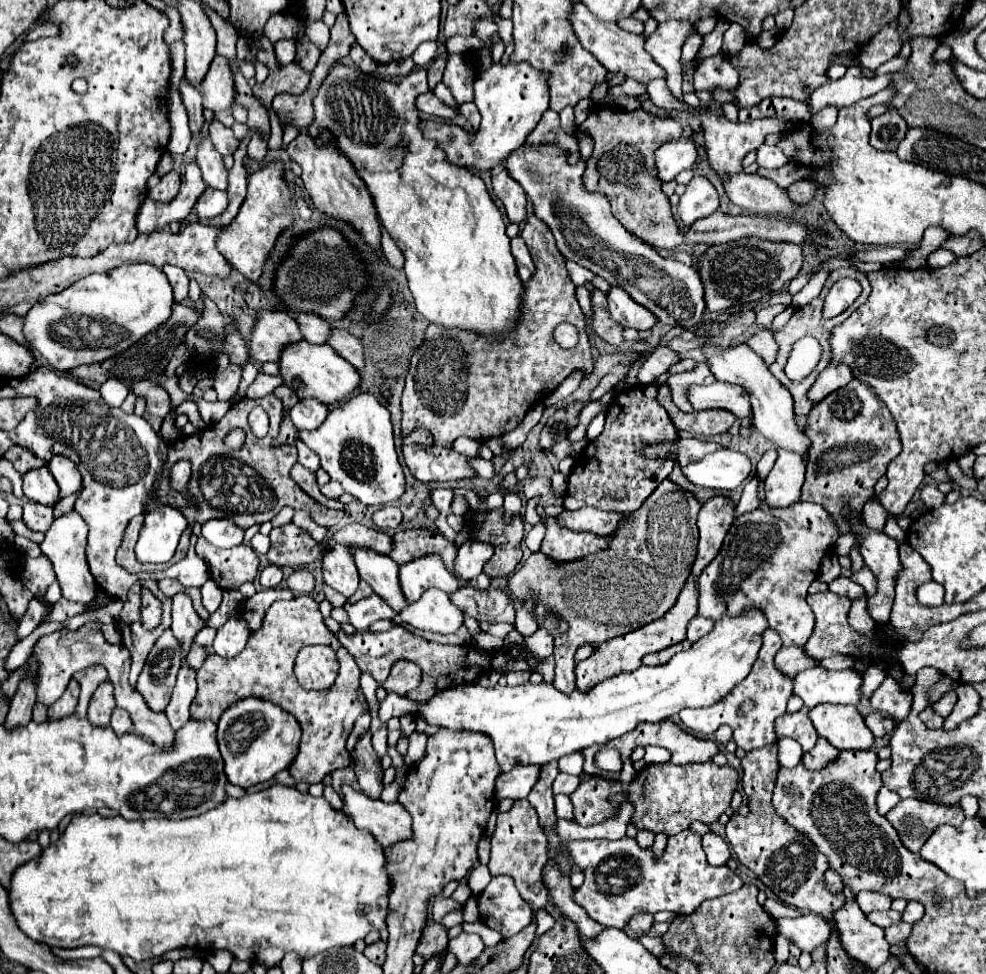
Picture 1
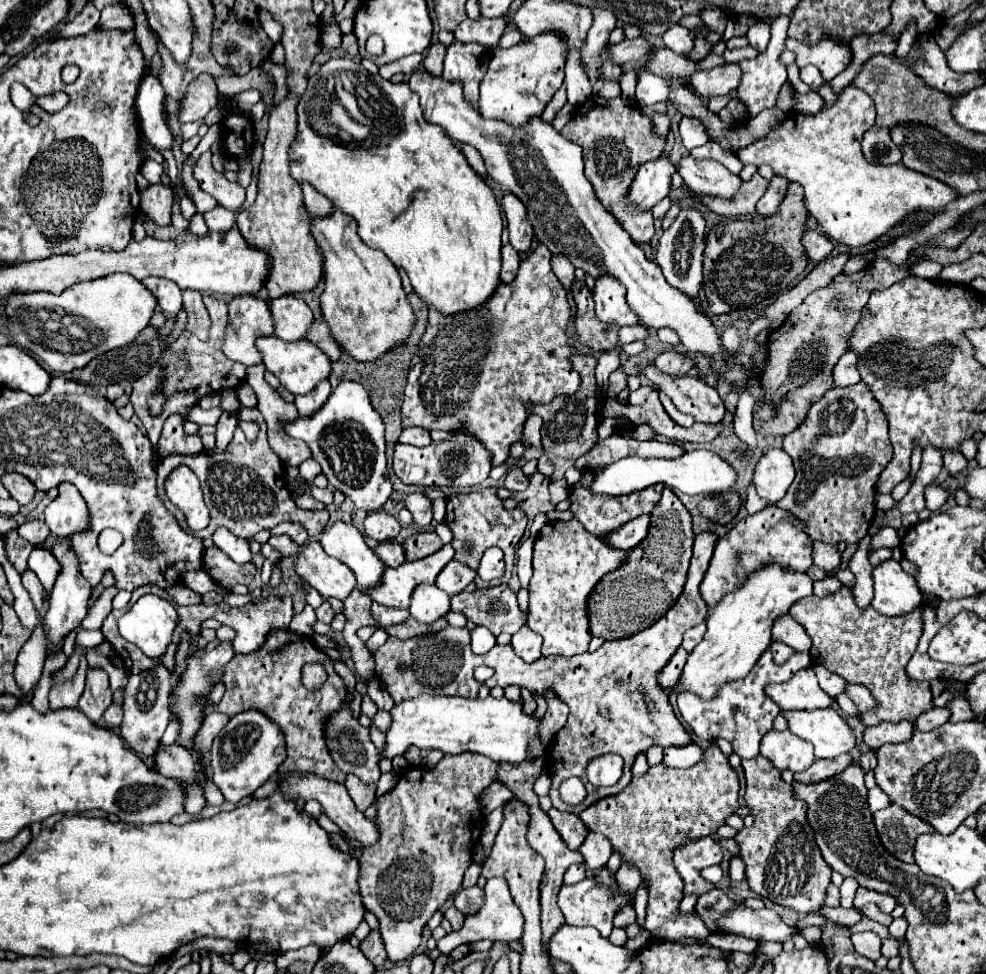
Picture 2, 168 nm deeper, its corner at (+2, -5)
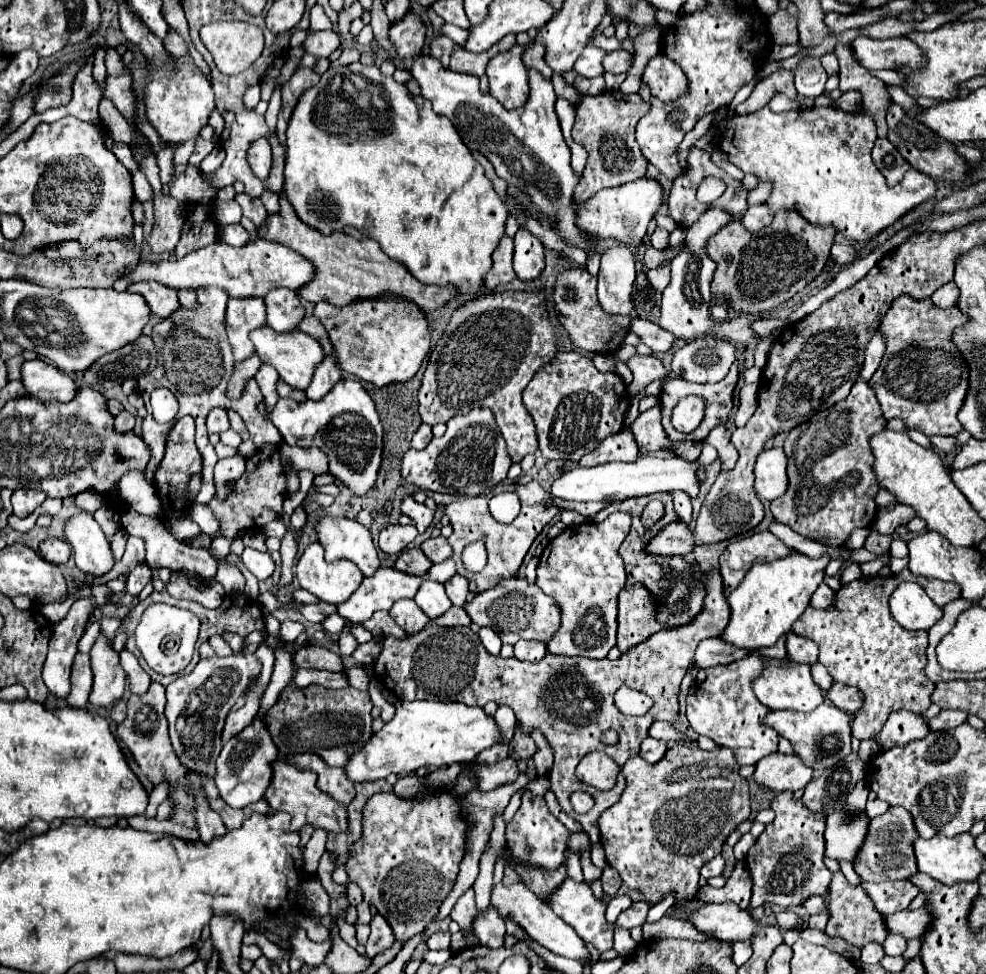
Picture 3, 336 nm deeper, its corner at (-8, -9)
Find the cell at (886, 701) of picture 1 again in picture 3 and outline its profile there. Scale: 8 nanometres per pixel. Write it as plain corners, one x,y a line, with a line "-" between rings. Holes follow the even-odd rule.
837,681
827,689
827,697
831,699
831,703
835,703
835,707
851,715
863,705
863,695
859,693
859,689
837,683

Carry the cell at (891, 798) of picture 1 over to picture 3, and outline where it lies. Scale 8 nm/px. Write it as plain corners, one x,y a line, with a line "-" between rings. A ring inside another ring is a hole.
873,799
873,801
867,801
867,817
877,817
877,815
883,815
885,811
889,809
889,803
883,803
881,799

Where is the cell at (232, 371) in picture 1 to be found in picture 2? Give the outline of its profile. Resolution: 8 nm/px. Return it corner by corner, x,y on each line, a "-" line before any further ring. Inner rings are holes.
199,405
193,407
193,411
189,411
189,415
185,415
189,421
197,423
197,425
217,425
219,417
221,417
221,409
204,410

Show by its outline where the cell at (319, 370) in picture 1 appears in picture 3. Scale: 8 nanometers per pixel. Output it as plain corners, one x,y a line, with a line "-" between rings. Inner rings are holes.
261,327
251,331
251,341
255,345
255,353
259,355
259,359
271,367
277,369
279,377
283,381
287,381
293,389
307,389
307,385
313,379
313,371
315,367
321,363
323,359
323,349
319,347
319,343
315,343
315,339
311,339
307,333
295,329
289,333
277,333
271,327

